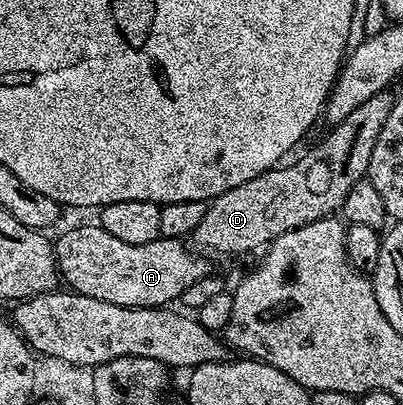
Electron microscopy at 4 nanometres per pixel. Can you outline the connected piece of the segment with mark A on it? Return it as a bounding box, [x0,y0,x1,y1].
[55,223,209,309]

